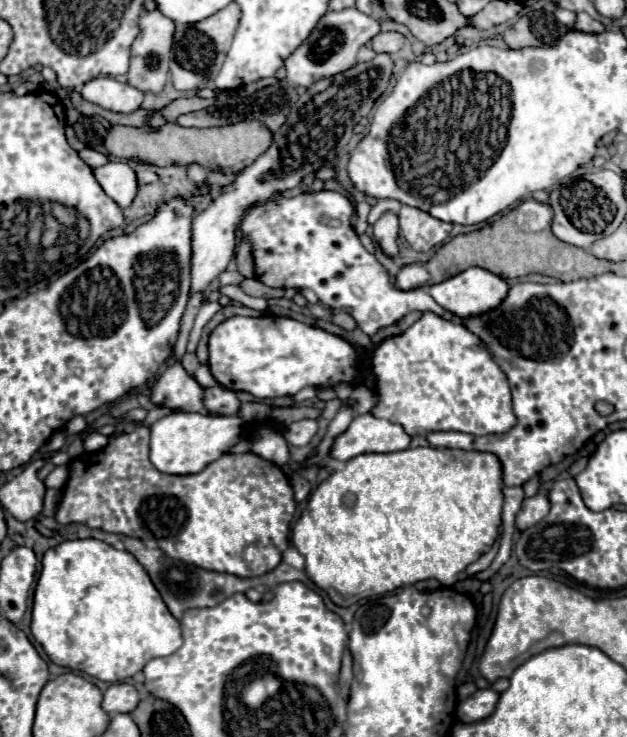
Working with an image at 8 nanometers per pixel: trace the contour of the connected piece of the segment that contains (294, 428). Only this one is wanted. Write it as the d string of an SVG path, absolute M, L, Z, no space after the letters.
M302 419L302 421L296 421L292 425L286 427L284 431L284 437L290 445L308 445L312 441L312 437L316 435L316 421L312 419Z

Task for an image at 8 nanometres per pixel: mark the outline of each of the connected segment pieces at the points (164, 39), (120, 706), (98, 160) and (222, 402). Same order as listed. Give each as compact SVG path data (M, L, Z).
M142 9L140 13L140 33L130 49L130 69L128 69L128 83L140 91L158 93L162 91L164 83L168 81L168 63L172 57L172 37L174 37L174 23L172 19L160 15L160 11Z
M114 683L106 689L102 709L106 713L132 713L138 705L140 697L134 685L130 683Z
M82 149L80 151L80 157L92 167L92 169L96 169L96 167L102 167L102 165L106 165L108 163L108 157L106 155L102 155L102 153L98 153L98 151L94 151L94 149Z
M222 385L206 389L204 405L208 407L210 413L214 411L216 415L236 415L240 409L240 401L238 401L236 393L222 387Z

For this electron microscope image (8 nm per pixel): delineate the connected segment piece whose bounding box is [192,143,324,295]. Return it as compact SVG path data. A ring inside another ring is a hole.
M276 143L274 149L268 147L266 153L262 153L252 165L236 173L236 179L220 189L220 195L212 199L208 209L204 209L192 223L192 295L198 291L204 291L222 271L226 271L228 263L234 259L234 249L236 249L236 231L240 229L240 221L244 215L258 205L264 205L270 197L276 193L284 193L288 189L298 187L298 183L310 173L318 171L324 165L314 165L314 169L302 169L302 159L290 169L284 171L280 169L282 153L280 145ZM276 175L286 175L286 177L276 177Z

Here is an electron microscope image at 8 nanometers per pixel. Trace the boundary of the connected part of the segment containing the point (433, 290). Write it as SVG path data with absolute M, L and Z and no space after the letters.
M470 267L456 277L450 277L442 283L426 287L426 291L440 307L444 307L446 311L452 311L454 315L464 319L468 315L478 315L480 311L488 311L488 307L496 307L496 303L500 303L500 299L504 299L506 291L508 291L508 283L502 277L498 277L486 269Z

